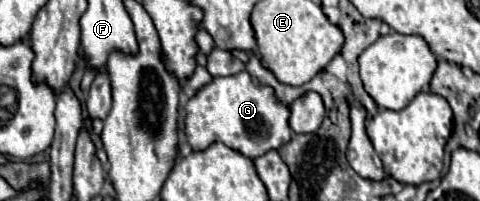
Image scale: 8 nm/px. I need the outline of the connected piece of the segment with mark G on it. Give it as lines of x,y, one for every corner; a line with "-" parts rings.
243,70
233,76
213,78
211,84
197,92
197,96
187,100
183,134
193,150
205,150
213,142
223,142
247,158
257,158
291,138
287,120
289,110
277,102
273,90
269,86
257,86
257,82

